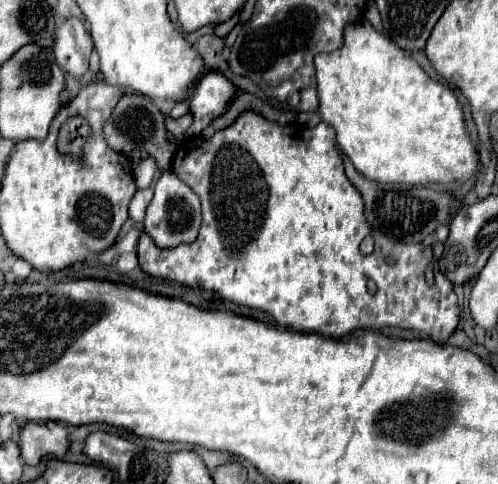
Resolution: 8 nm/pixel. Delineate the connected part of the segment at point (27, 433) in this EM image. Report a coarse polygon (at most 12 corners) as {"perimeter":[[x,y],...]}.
{"perimeter":[[26,423],[22,459],[40,465],[62,457],[70,429],[62,423]]}

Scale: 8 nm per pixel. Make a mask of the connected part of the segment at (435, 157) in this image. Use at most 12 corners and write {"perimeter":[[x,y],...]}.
{"perimeter":[[368,21],[314,59],[322,121],[372,181],[468,181],[450,87]]}

